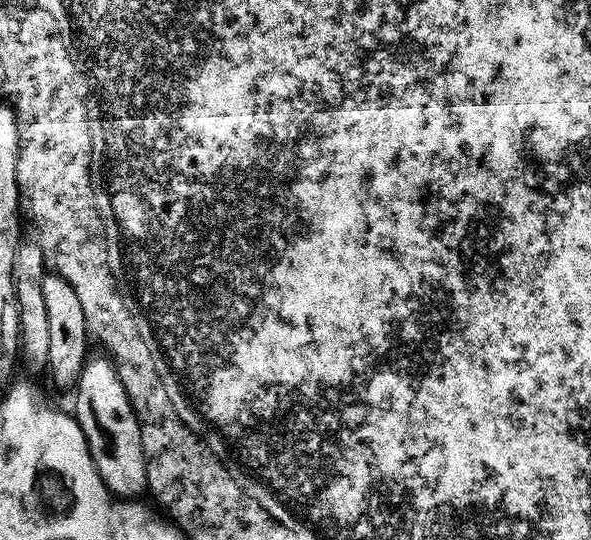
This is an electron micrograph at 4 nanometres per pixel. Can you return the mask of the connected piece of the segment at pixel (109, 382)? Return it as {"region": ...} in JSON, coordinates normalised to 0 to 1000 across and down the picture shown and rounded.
{"region":[[[152,661],[130,698],[130,739],[120,754],[151,824],[154,852],[186,915],[230,924],[249,907],[249,867],[239,820],[239,787],[222,741],[183,661]]]}

